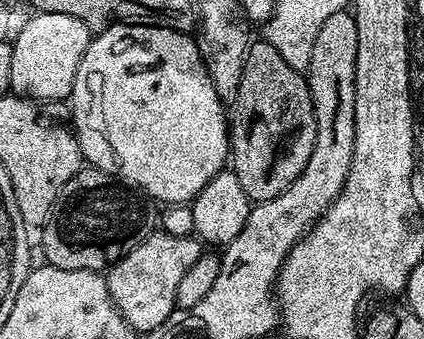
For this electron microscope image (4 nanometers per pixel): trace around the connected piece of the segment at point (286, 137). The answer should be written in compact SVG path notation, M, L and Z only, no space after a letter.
M255 39L247 50L243 74L240 76L238 101L233 104L232 123L228 131L232 170L236 178L240 178L240 186L244 186L244 194L248 194L252 202L271 200L284 194L284 190L288 190L288 186L300 178L304 166L308 166L308 158L312 158L312 146L316 142L316 118L307 77L292 70L292 66L288 66L288 62L284 62L284 58L280 58L277 50L265 39Z

